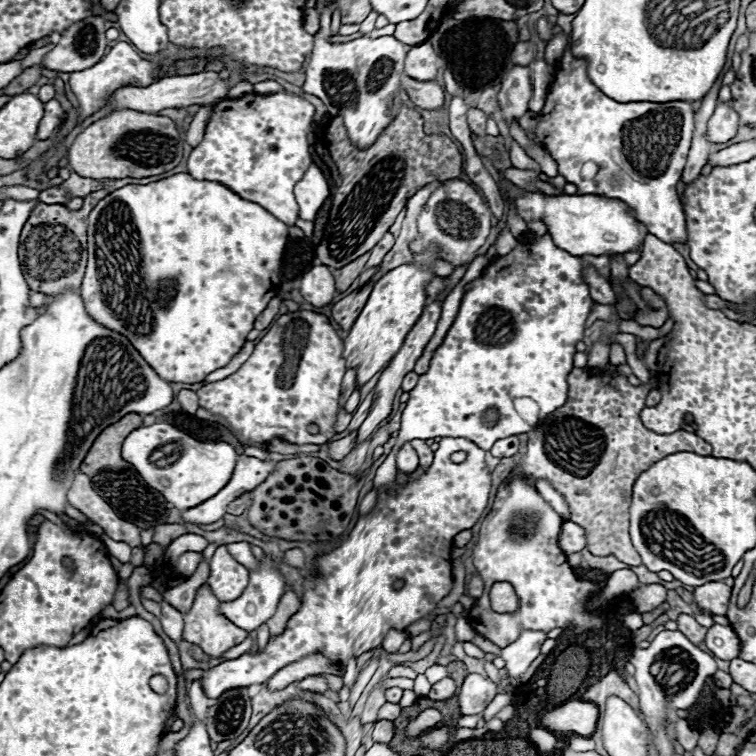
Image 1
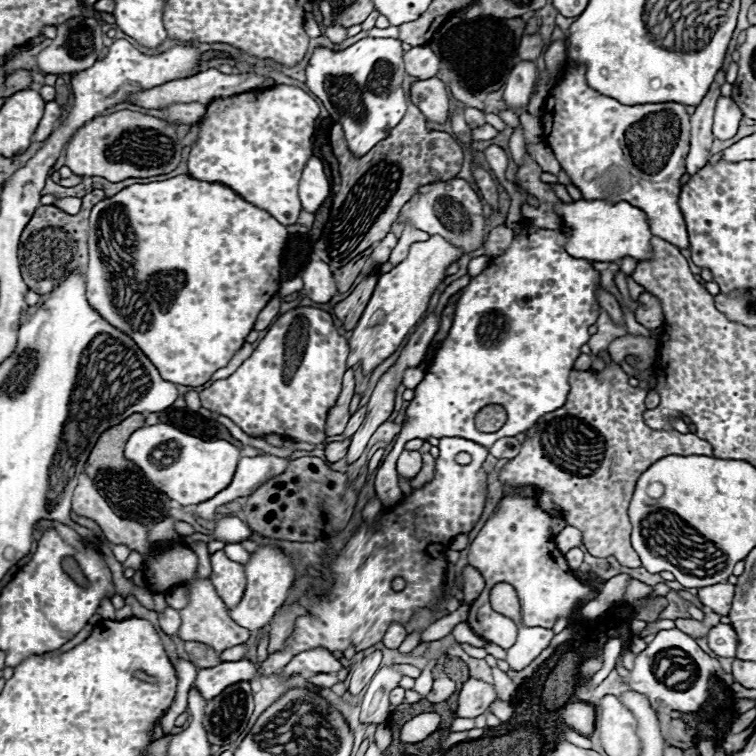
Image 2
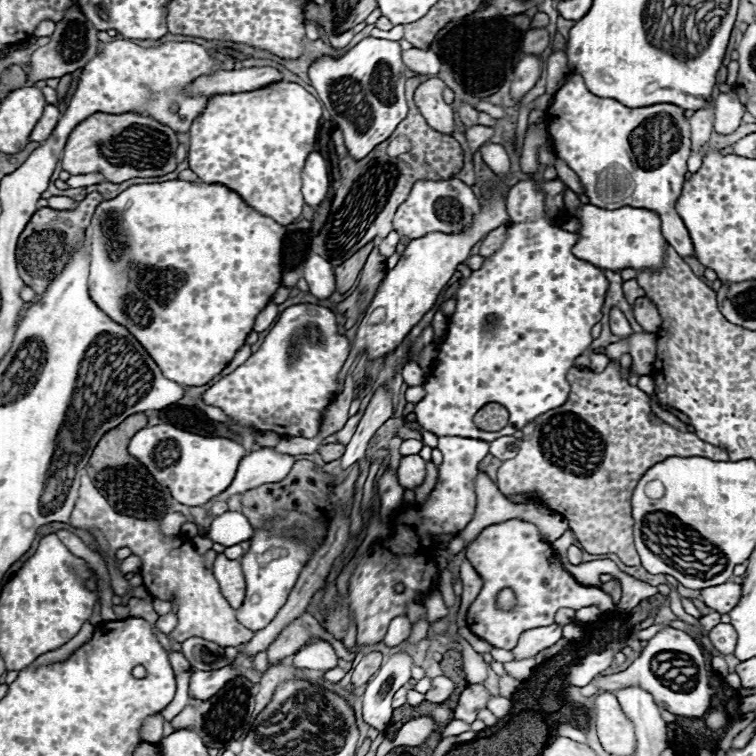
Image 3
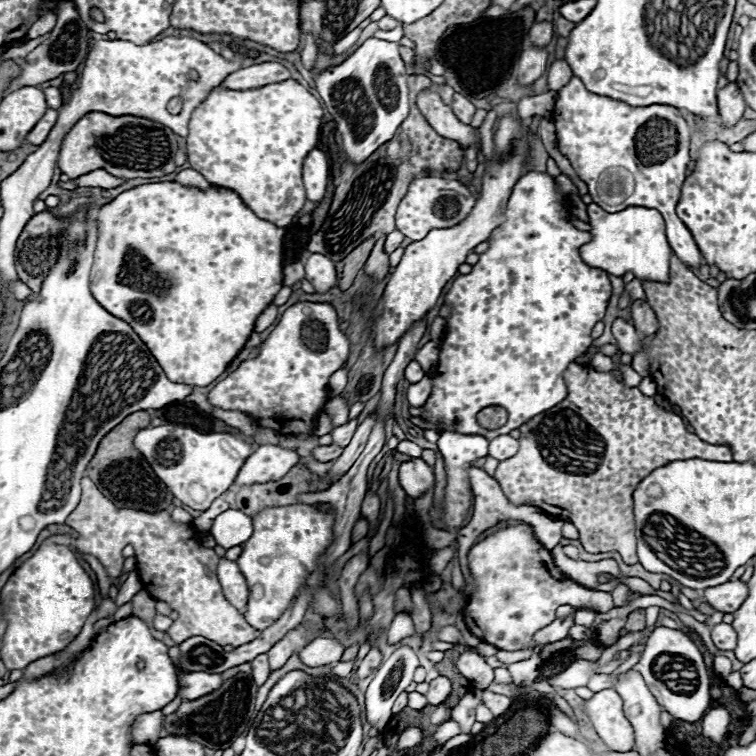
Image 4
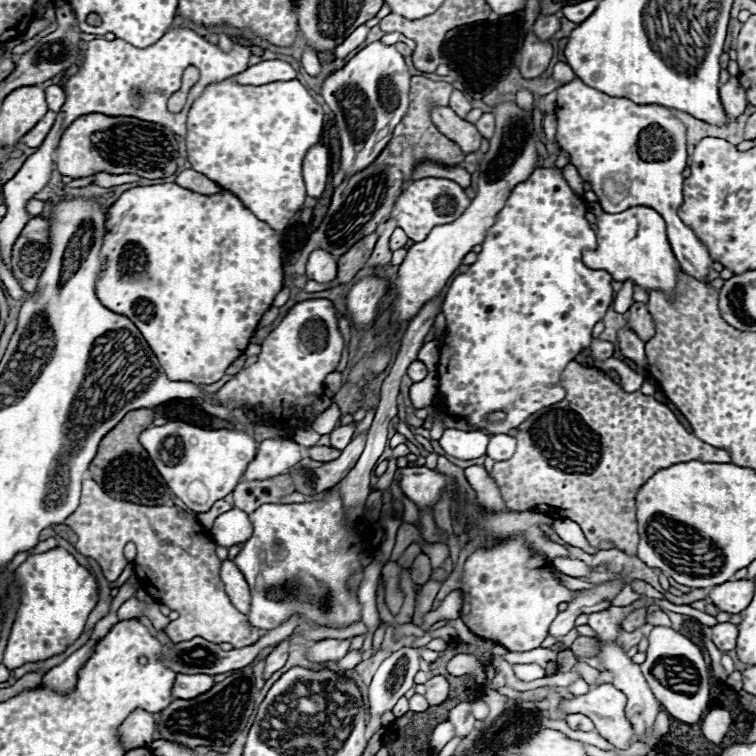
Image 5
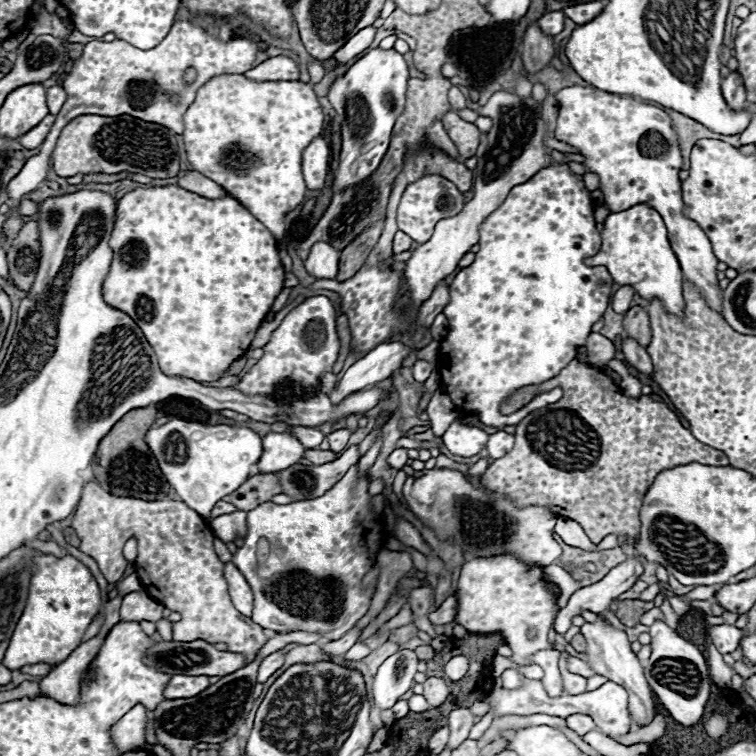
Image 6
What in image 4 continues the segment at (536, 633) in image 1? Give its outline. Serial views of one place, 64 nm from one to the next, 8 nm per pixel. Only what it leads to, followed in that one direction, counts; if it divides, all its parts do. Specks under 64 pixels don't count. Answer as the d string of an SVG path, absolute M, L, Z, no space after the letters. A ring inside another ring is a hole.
M574 616L556 618L552 624L542 628L542 632L538 632L534 636L534 646L538 646L538 644L552 644L552 642L558 642L558 640L566 638L568 630L572 628L572 624L574 624Z

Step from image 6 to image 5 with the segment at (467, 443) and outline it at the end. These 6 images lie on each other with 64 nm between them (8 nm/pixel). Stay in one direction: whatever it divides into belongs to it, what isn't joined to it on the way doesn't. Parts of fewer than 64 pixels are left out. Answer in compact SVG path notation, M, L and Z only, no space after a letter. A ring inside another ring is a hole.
M446 428L442 438L440 438L440 446L450 456L456 456L456 458L462 458L462 460L470 460L470 458L478 458L478 456L486 454L488 440L490 440L490 436L480 432L480 430Z

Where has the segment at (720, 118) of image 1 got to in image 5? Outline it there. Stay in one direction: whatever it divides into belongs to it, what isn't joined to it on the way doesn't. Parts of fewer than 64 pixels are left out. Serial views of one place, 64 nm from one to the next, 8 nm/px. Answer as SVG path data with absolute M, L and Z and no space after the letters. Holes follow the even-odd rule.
M732 76L726 84L720 86L720 100L722 100L724 110L726 110L726 114L730 118L738 118L744 112L744 108L748 106L748 102L746 102L744 88L740 86L740 82L738 82L736 76Z

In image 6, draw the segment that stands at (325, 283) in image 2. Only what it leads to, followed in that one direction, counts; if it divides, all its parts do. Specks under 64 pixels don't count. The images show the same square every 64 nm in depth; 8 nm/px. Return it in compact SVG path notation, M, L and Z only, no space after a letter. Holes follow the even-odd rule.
M316 242L310 250L308 260L304 262L308 274L316 278L334 278L338 274L340 252L328 242Z

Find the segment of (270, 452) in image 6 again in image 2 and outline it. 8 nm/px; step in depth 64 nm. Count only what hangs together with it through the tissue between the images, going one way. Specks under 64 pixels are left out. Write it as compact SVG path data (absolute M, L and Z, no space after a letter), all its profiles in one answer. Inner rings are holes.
M258 454L258 456L244 456L238 462L236 474L230 482L228 488L224 488L222 492L218 492L218 496L194 506L194 514L210 520L216 514L216 508L232 502L240 496L248 496L250 492L254 492L254 488L266 484L268 480L280 476L286 468L288 468L290 458L278 458L272 454Z

